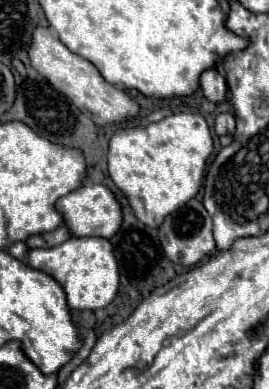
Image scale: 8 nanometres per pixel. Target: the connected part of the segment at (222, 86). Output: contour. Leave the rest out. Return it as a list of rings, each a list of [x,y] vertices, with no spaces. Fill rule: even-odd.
[[[207,70],[201,76],[201,90],[205,98],[213,104],[221,104],[227,100],[227,84],[225,84],[223,74],[217,70]]]

